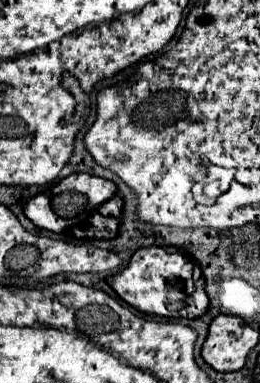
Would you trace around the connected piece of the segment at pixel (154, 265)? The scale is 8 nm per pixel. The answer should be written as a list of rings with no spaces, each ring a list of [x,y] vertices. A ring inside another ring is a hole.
[[[145,247],[135,251],[129,265],[107,281],[127,305],[141,313],[169,319],[197,319],[207,313],[209,299],[205,293],[205,281],[195,281],[193,269],[195,265],[189,255],[177,247]]]

